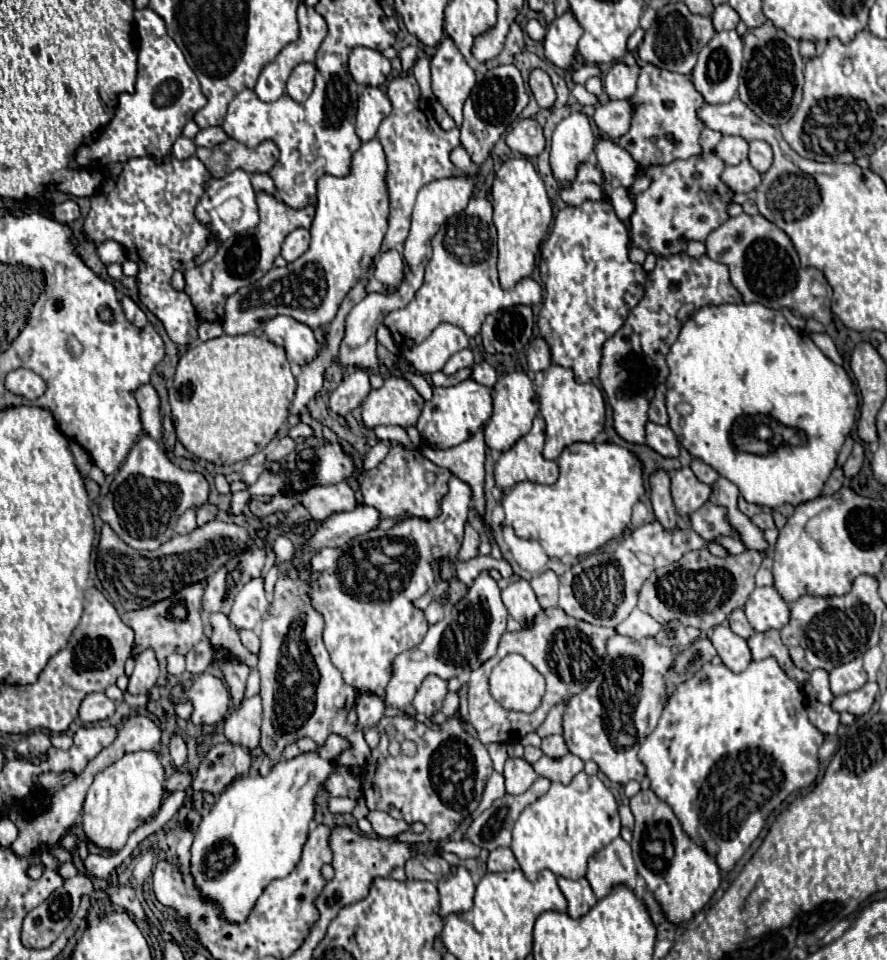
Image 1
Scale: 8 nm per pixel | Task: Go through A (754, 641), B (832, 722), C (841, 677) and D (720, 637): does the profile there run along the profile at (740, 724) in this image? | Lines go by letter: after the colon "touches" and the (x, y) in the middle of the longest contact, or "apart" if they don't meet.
A: touches (779, 667)
B: touches (811, 722)
C: apart
D: touches (734, 671)

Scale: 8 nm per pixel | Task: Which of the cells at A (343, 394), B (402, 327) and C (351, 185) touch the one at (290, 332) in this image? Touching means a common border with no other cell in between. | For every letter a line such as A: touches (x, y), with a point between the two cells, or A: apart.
A: apart
B: apart
C: touches (289, 317)

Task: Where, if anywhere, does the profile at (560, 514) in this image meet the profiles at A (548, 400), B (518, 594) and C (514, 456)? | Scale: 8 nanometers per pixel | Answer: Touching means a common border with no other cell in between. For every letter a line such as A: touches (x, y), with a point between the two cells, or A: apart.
A: touches (574, 443)
B: apart
C: touches (537, 482)

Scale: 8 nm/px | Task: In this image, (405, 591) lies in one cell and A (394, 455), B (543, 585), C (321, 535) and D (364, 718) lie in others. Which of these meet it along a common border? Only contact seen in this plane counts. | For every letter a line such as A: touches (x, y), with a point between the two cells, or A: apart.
A: touches (439, 506)
B: apart
C: touches (340, 545)
D: touches (371, 693)

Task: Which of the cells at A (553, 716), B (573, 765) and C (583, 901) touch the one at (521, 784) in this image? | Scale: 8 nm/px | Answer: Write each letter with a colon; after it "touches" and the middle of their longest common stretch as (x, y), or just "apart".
A: apart
B: touches (534, 771)
C: apart

